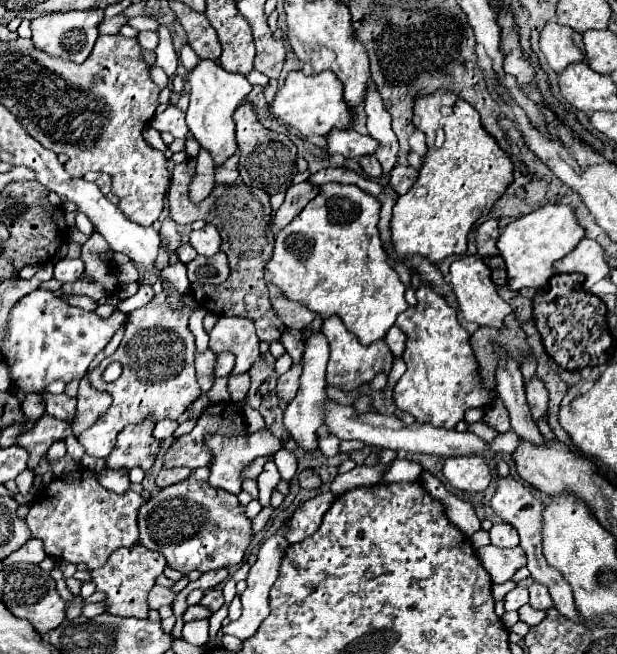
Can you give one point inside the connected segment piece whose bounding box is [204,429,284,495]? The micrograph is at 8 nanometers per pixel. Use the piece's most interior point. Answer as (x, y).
(230, 455)

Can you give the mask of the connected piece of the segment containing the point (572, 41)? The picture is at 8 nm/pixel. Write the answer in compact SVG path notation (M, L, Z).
M550 21L540 33L540 49L546 55L552 71L562 73L566 65L584 61L584 43L582 35L570 27L562 27L556 21Z

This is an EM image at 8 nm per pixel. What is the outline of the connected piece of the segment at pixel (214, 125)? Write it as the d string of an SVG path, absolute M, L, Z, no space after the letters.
M202 59L200 65L188 75L190 83L190 107L186 111L186 125L194 133L196 141L202 149L206 149L214 159L214 169L228 161L236 151L236 135L234 135L234 111L252 91L252 83L244 75L228 73L214 61Z

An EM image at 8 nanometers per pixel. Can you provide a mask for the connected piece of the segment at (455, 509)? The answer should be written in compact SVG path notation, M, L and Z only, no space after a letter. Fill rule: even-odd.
M450 493L450 497L438 497L444 507L446 507L446 515L448 519L466 535L466 537L472 537L478 529L480 529L480 519L476 517L474 513L474 507L458 497L454 497Z

